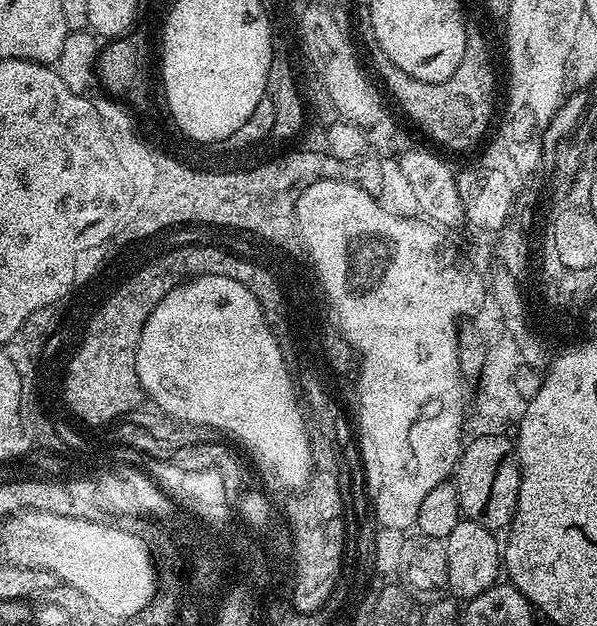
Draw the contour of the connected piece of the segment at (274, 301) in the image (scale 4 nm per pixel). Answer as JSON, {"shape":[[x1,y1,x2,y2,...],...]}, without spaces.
{"shape":[[183,250,179,254,171,254,171,258,163,258,163,262,155,262,155,266,151,266,151,270,143,270,143,274,134,277,134,281,124,286,124,290,111,299,111,302,102,309,102,313,92,323,91,334,87,337,87,342,78,343,76,354,70,355,66,359,66,362,72,365,71,373,73,373,71,380,68,381,67,395,71,399,71,406,74,406,79,414,91,421,103,421,112,414,122,413,123,410,131,414,140,409,145,401,145,391,139,383,135,357,145,320,149,320,153,308,157,308,157,304,161,304,161,300,165,300,165,296,170,290,191,278,201,276,229,276,229,280,237,280,237,284,245,284,245,288,249,288,249,292,253,292,253,296,257,296,263,310,275,310,275,306,279,306,279,290,275,290,275,282,271,282,271,278,267,278,267,274,263,274,263,270,255,270,255,266,247,266,247,262,235,262,235,258,227,258,227,254,219,254,219,250]]}

